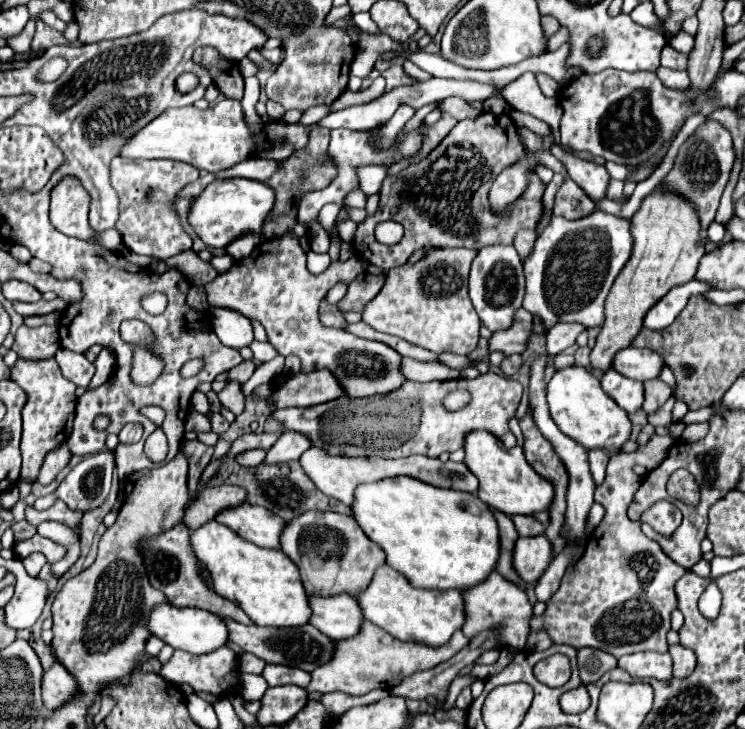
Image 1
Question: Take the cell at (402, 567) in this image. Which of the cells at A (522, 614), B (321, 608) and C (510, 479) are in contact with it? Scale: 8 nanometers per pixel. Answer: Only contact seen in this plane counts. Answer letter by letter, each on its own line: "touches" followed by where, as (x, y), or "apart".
A: touches (479, 583)
B: apart
C: touches (483, 501)

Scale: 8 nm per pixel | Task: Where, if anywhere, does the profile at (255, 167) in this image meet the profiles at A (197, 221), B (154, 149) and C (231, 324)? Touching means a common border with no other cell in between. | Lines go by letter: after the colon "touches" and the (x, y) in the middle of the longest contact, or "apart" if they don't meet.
A: touches (241, 178)
B: touches (233, 165)
C: apart

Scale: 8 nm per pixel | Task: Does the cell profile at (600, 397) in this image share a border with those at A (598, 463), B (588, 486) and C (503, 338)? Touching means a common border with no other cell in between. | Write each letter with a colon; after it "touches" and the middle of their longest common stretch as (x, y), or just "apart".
A: touches (601, 448)
B: touches (558, 426)
C: apart

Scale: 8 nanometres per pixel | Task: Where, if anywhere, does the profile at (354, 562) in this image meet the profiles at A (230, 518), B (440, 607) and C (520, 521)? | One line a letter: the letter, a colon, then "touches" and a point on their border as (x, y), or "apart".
A: touches (280, 534)
B: touches (370, 580)
C: apart

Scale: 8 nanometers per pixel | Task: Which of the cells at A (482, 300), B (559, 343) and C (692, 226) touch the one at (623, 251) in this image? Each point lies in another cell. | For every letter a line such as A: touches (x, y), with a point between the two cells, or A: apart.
A: touches (524, 285)
B: touches (567, 321)
C: touches (619, 273)

